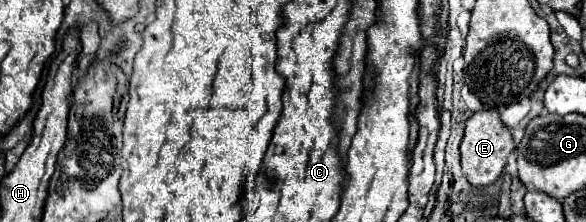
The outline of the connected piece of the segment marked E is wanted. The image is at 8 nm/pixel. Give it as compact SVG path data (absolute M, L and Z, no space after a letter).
M480 110L474 112L468 122L466 122L466 132L464 132L464 140L460 144L460 154L462 154L462 172L468 178L468 182L472 186L488 186L494 184L504 166L508 156L514 150L514 140L508 132L508 128L500 122L500 116L496 110Z

